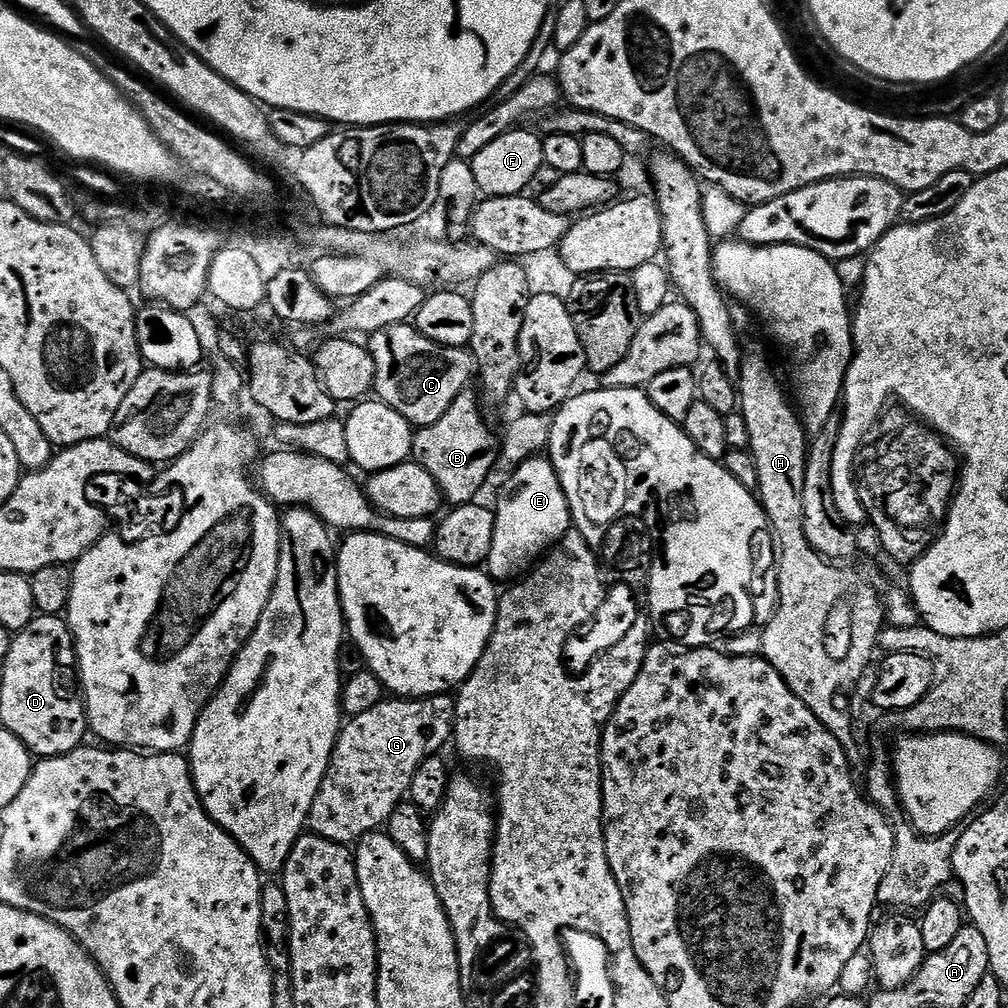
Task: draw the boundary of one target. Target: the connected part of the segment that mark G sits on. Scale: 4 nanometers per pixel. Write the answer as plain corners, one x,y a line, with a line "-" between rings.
448,694
385,698
372,710
351,717
340,729
328,774
322,778
322,786
312,803
307,827
323,840
345,846
351,845
351,840
363,841
375,828
383,829
397,806
409,795
416,767
426,758
437,755
440,747
453,739
455,727
456,702

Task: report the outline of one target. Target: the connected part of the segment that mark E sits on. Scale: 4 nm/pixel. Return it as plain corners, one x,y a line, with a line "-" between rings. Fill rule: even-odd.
537,455
522,462
499,493
494,552
495,579
500,582
508,579
508,582
512,582
523,577
573,528
572,506
551,459

